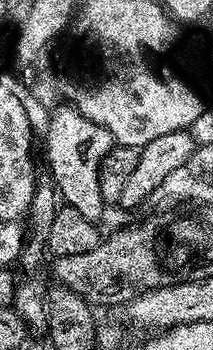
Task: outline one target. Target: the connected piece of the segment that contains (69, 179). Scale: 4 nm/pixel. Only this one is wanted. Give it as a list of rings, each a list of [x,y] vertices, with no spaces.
[[[60,107],[53,113],[56,114],[49,119],[48,134],[44,137],[48,144],[44,149],[44,157],[48,160],[49,171],[52,172],[50,180],[63,204],[74,207],[74,211],[86,215],[86,219],[99,222],[106,209],[100,186],[100,168],[102,159],[106,159],[114,144],[110,131],[86,119],[86,115],[79,113],[75,107]]]

